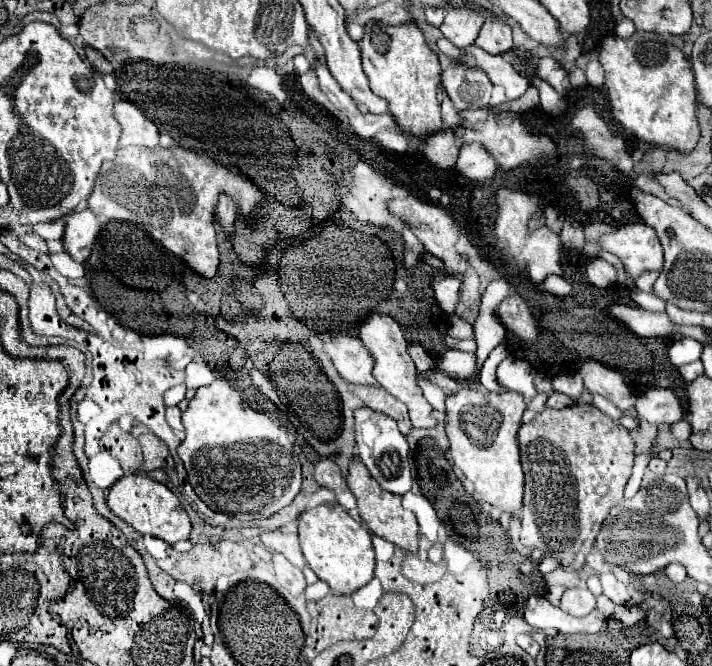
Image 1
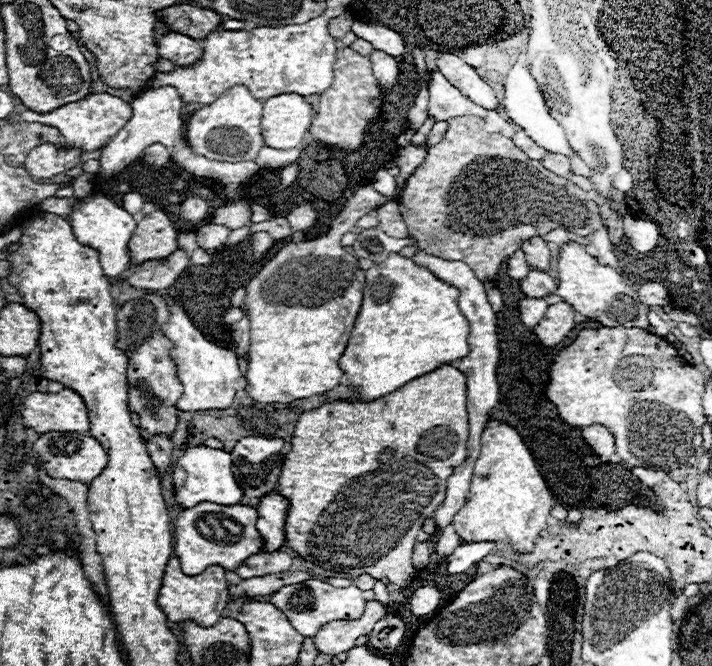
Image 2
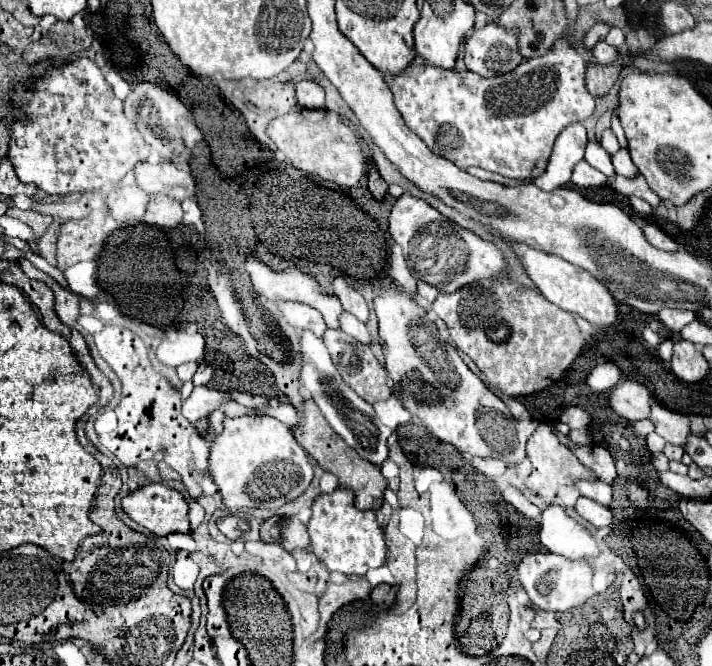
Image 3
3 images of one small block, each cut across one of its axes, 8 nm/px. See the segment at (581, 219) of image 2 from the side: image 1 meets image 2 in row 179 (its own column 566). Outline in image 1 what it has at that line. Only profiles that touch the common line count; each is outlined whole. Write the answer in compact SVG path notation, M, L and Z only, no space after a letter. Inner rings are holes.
M576 404L564 410L546 408L530 424L522 424L518 440L526 476L520 542L528 548L538 548L548 556L560 558L564 562L564 568L570 566L574 570L580 570L610 508L614 508L622 500L624 486L632 474L634 442L620 422L610 420L592 404Z

